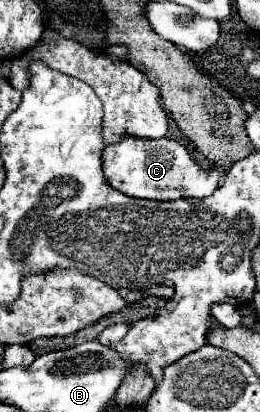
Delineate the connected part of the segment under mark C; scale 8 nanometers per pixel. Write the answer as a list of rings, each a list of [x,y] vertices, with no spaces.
[[[119,137],[119,141],[105,145],[103,175],[107,183],[123,195],[155,201],[177,201],[185,197],[205,199],[219,187],[223,177],[215,167],[211,171],[203,171],[179,141],[167,137],[151,141],[143,141],[141,137]]]

